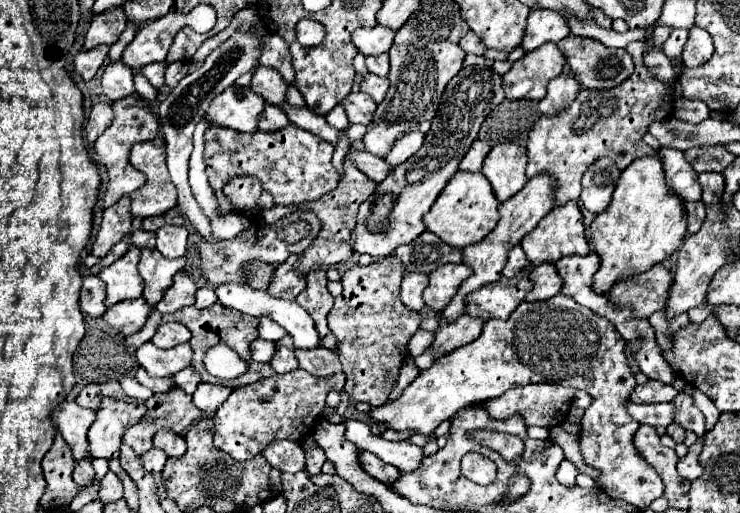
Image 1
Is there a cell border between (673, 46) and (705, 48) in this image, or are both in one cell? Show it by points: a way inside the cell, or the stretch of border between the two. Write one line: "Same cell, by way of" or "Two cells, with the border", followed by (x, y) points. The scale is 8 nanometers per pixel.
Two cells, with the border (680, 62), (681, 53), (683, 52), (686, 42), (688, 41), (689, 31)

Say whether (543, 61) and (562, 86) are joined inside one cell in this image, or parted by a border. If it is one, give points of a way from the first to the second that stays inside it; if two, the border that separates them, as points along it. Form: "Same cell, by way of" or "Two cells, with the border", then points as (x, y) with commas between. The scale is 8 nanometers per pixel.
Two cells, with the border (539, 101), (542, 100), (542, 98), (546, 97), (548, 84), (554, 78), (561, 76), (566, 71)

